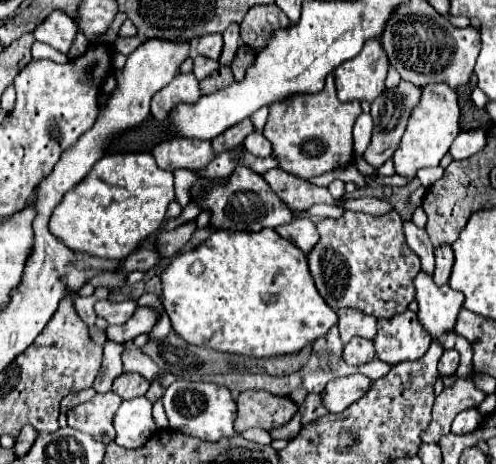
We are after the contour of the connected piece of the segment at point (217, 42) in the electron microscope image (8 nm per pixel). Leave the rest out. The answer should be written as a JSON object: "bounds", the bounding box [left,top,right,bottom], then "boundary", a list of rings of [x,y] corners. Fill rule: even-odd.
{"bounds":[197,35,223,59],"boundary":[[[205,35],[199,39],[199,45],[197,45],[197,53],[203,55],[203,57],[209,57],[209,59],[219,59],[221,55],[221,47],[223,47],[223,37],[221,35]]]}

